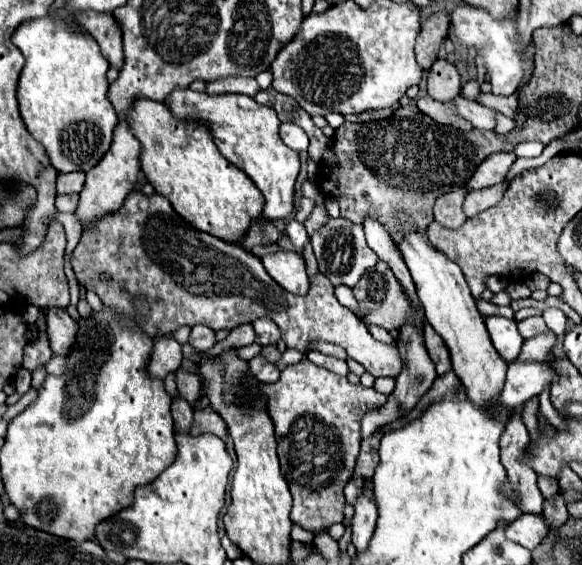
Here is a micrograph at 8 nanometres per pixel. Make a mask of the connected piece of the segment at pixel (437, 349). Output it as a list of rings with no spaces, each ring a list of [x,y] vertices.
[[[426,322],[426,328],[424,328],[424,342],[426,342],[426,350],[436,366],[436,372],[438,376],[440,374],[446,374],[450,368],[452,368],[452,362],[450,362],[450,352],[444,344],[444,340],[440,338],[440,334],[436,334],[436,330]]]

